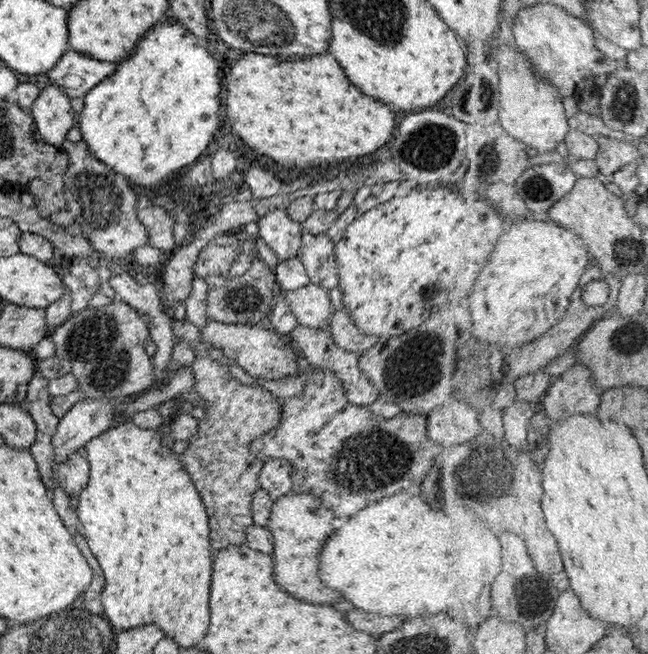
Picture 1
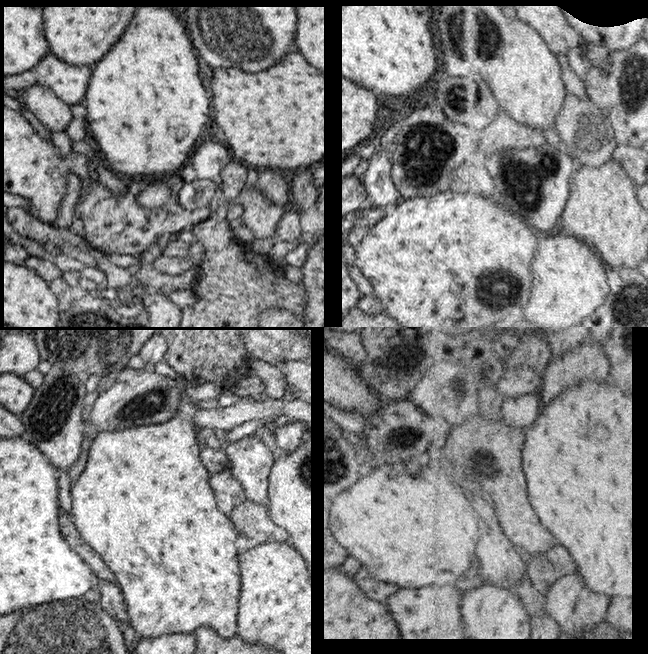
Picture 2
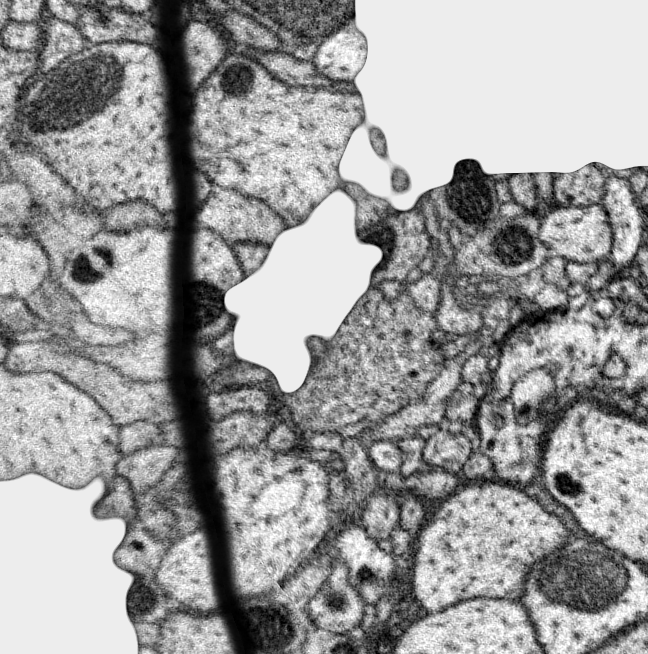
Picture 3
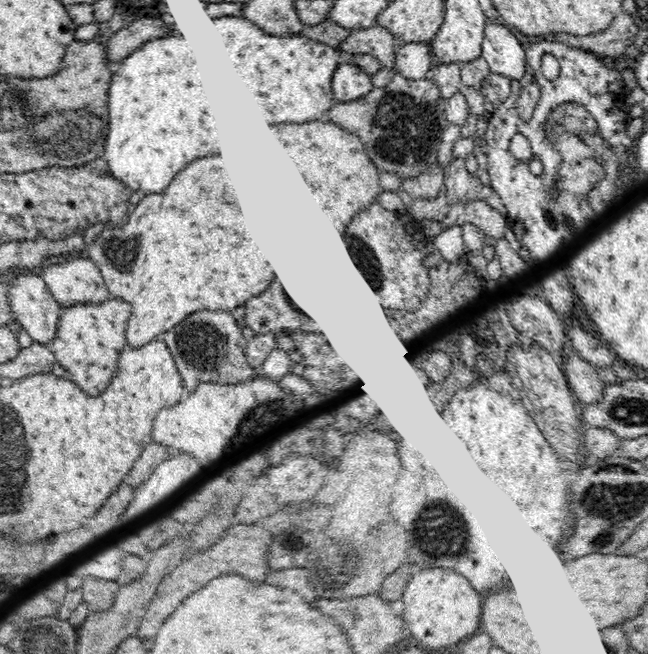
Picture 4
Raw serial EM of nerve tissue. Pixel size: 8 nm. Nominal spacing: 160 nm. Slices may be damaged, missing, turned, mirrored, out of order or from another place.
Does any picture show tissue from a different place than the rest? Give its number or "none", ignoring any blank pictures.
none

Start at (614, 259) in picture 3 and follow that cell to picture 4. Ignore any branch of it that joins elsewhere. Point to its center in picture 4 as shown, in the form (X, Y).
(500, 50)

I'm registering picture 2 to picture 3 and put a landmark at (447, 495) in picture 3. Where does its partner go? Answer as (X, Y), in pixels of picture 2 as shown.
(280, 162)

